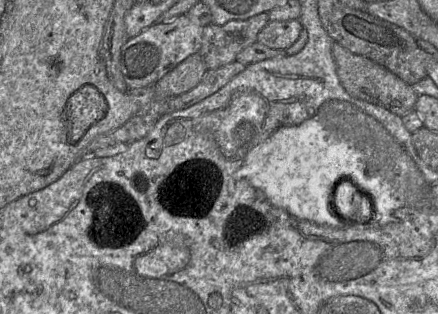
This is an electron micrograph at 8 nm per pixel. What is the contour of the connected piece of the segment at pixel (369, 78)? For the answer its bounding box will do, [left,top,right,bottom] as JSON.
[332,41,417,117]

